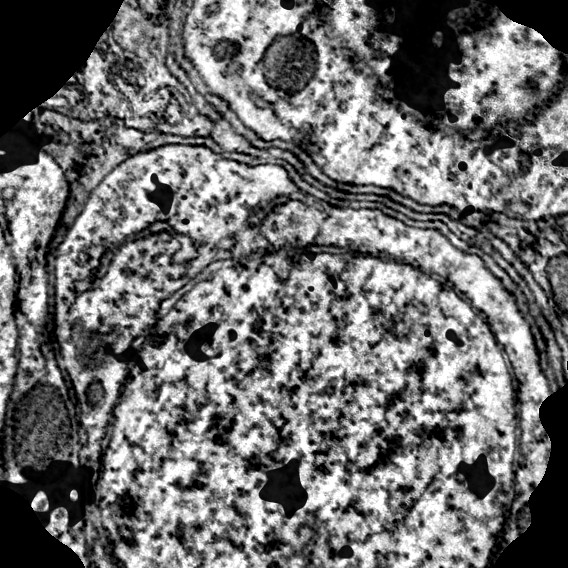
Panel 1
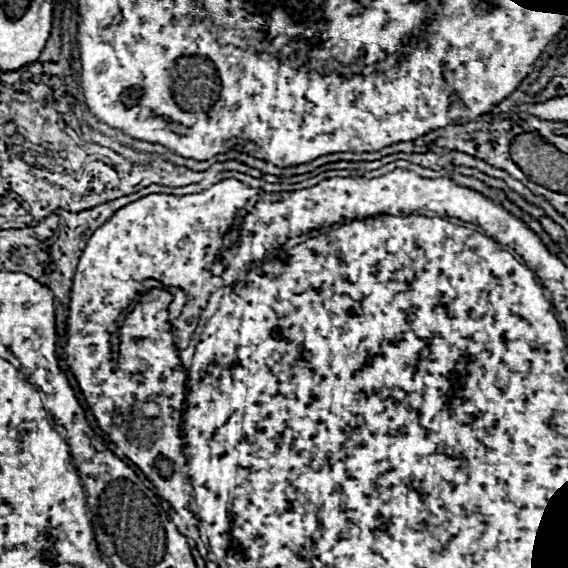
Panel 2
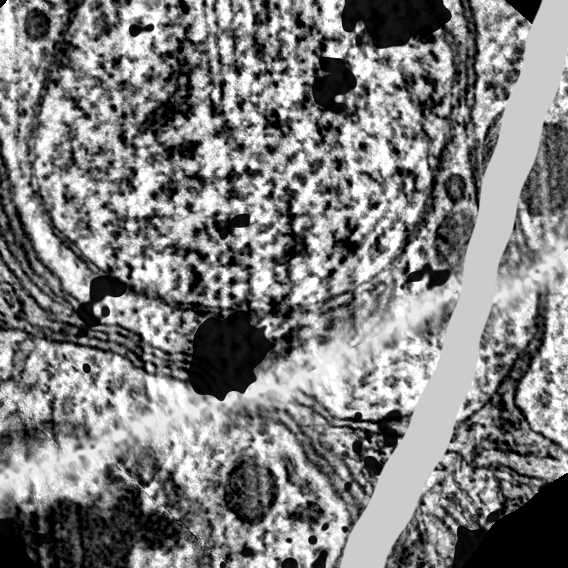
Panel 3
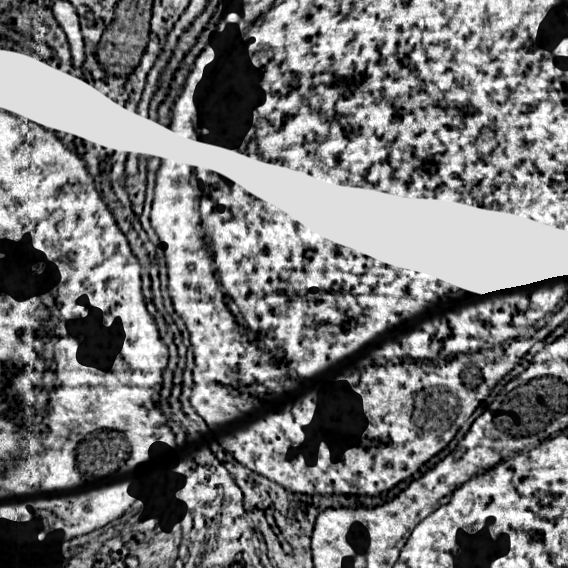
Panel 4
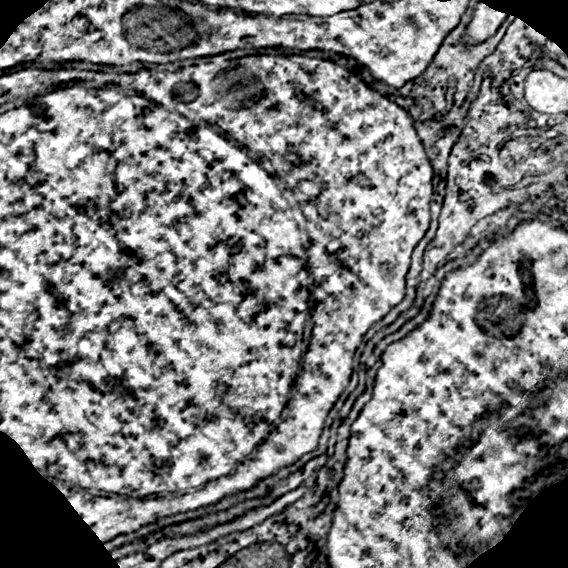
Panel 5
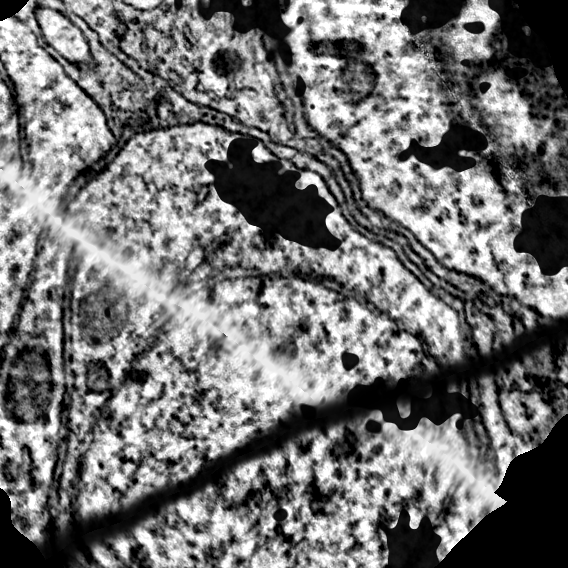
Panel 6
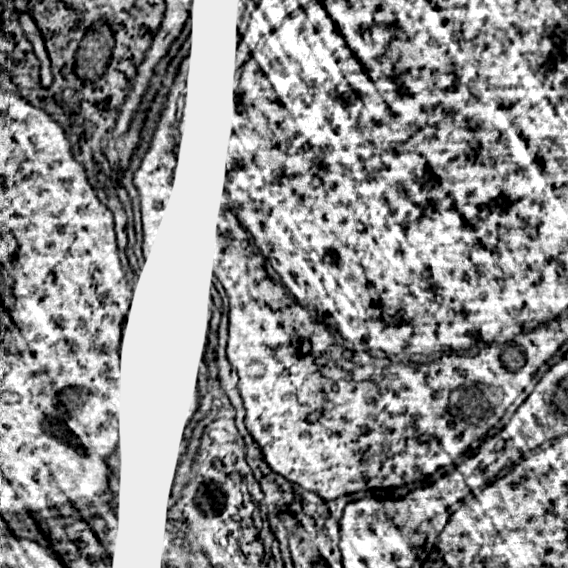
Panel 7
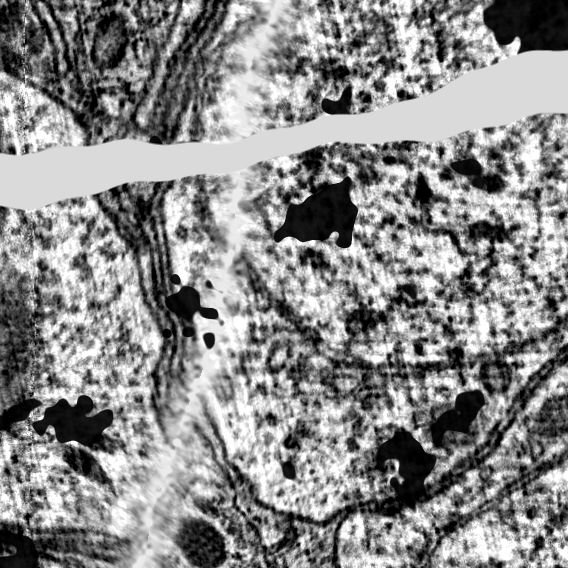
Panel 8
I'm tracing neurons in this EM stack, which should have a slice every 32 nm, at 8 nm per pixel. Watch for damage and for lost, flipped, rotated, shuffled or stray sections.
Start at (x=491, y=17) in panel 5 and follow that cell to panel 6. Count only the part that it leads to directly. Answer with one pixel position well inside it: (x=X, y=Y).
(x=57, y=30)

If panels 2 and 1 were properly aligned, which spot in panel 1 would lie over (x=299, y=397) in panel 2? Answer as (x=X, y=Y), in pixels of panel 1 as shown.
(x=249, y=392)

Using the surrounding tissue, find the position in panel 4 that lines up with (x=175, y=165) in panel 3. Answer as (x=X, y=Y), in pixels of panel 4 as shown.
(x=329, y=132)

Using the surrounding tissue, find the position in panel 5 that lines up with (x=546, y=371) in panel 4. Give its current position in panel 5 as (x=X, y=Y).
(x=125, y=47)

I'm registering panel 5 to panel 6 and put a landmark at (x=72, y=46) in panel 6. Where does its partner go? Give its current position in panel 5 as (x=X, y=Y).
(x=475, y=32)

